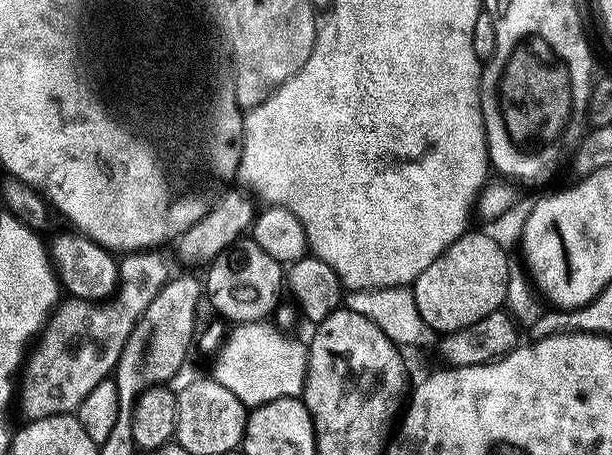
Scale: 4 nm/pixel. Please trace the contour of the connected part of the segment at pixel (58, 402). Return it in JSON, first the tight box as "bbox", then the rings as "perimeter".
{"bbox":[19,249,169,421],"perimeter":[[[146,249],[126,254],[120,260],[119,295],[125,298],[121,311],[117,307],[105,307],[109,305],[97,301],[66,298],[50,316],[24,364],[23,378],[19,383],[19,403],[21,399],[24,418],[32,421],[76,412],[83,397],[87,397],[99,381],[110,378],[116,372],[123,345],[127,345],[133,326],[141,320],[147,305],[155,301],[169,281],[149,275],[149,249]]]}

